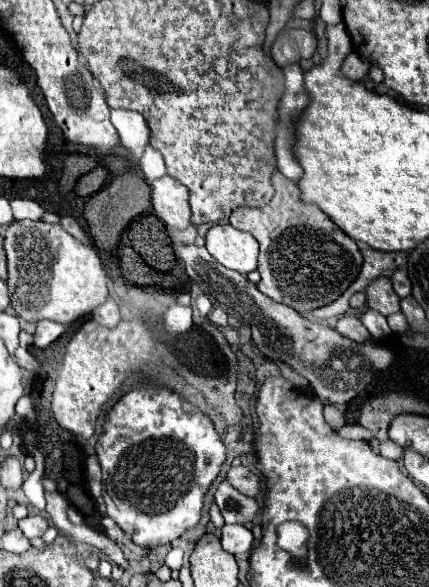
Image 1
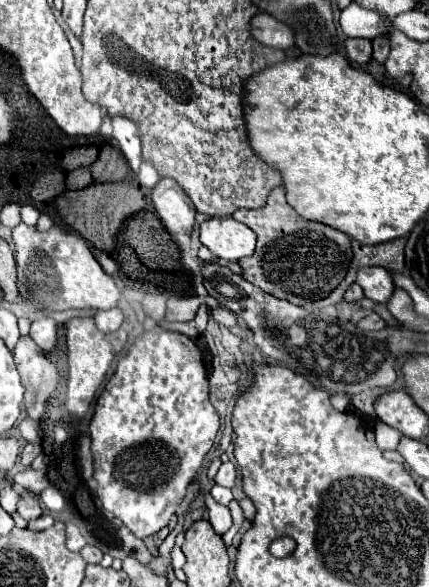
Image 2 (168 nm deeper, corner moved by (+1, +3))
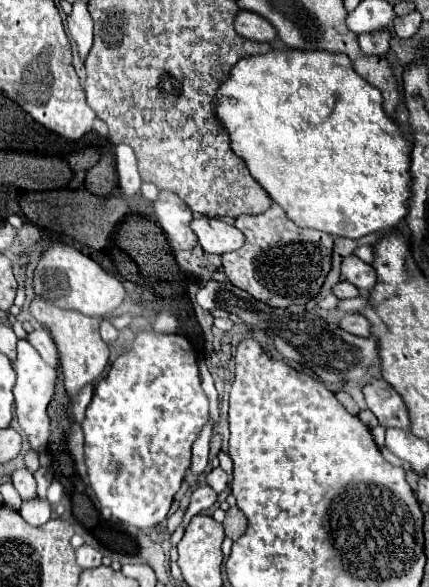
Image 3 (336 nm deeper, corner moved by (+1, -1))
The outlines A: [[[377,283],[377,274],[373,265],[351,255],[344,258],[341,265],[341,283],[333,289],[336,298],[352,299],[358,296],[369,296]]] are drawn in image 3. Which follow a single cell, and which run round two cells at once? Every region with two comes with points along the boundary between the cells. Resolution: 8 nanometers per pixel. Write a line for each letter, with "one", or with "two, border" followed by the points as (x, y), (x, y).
A: two, border (341, 280), (344, 279), (353, 284), (363, 295)

